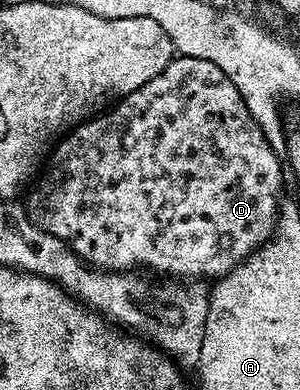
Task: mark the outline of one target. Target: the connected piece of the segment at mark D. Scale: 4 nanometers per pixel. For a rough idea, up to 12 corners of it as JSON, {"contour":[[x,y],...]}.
{"contour":[[176,56],[25,198],[104,272],[218,280],[274,234],[280,155]]}

